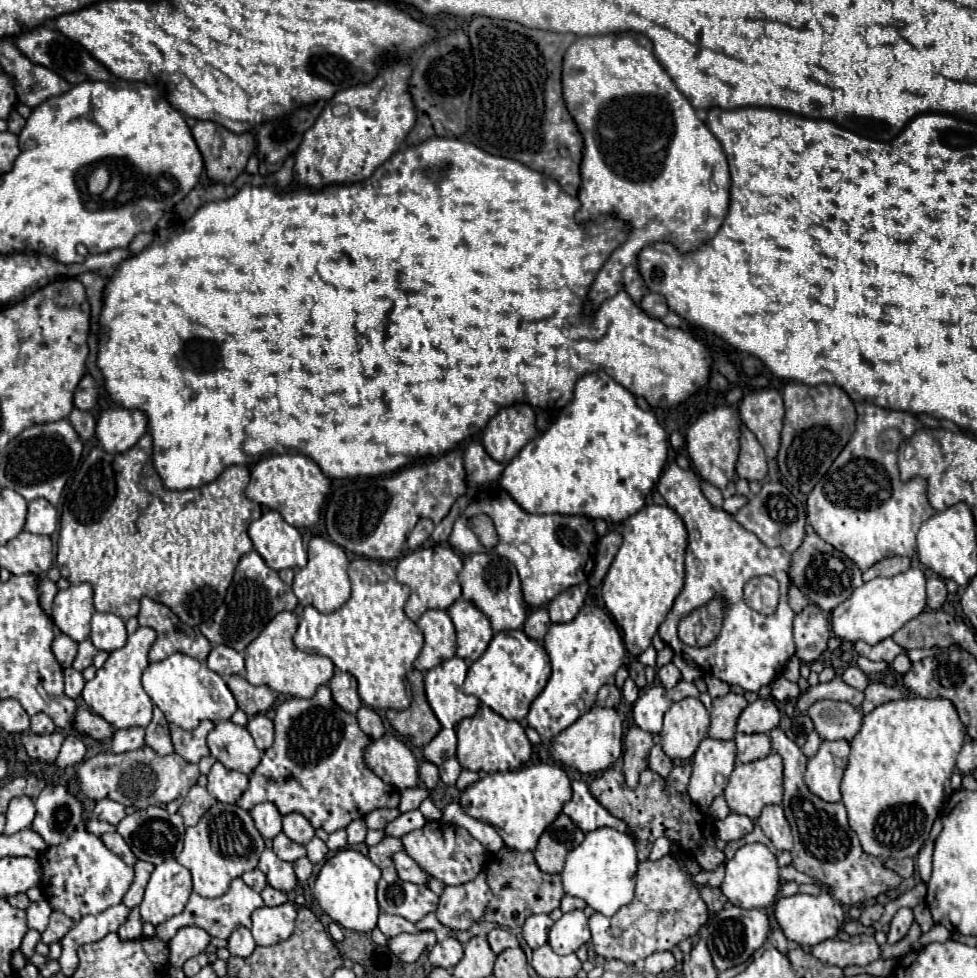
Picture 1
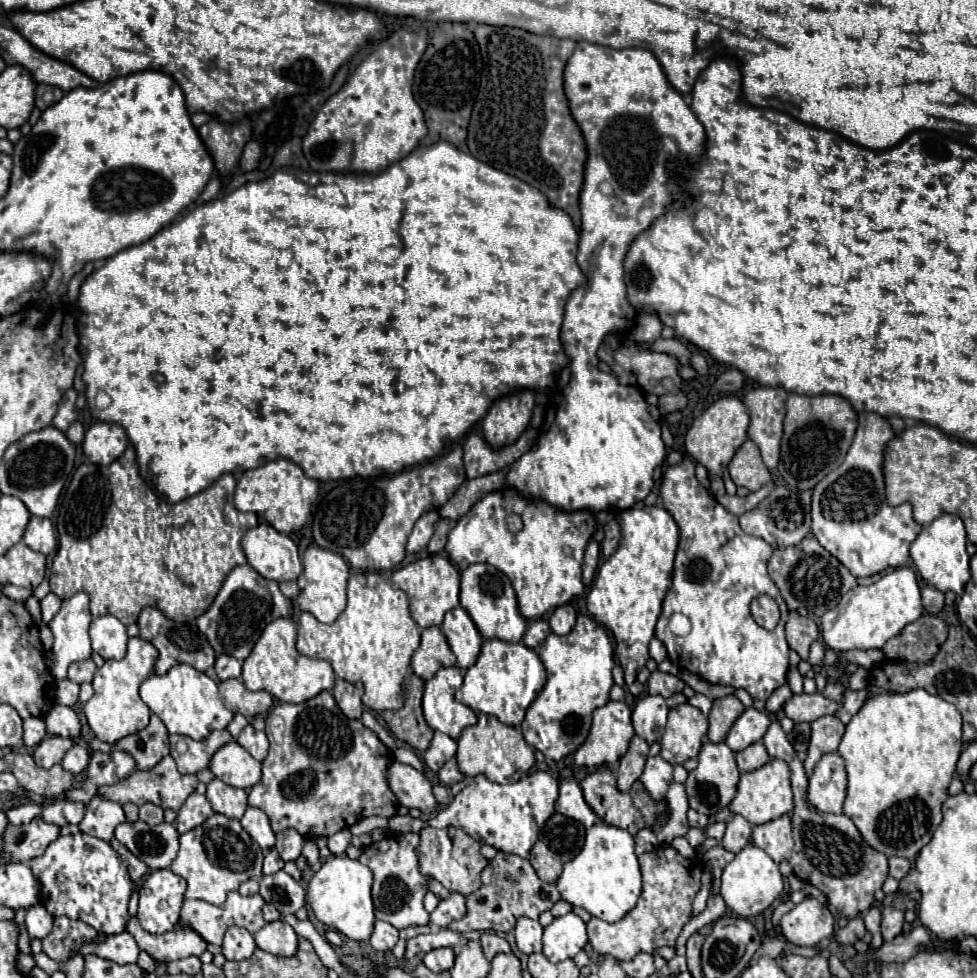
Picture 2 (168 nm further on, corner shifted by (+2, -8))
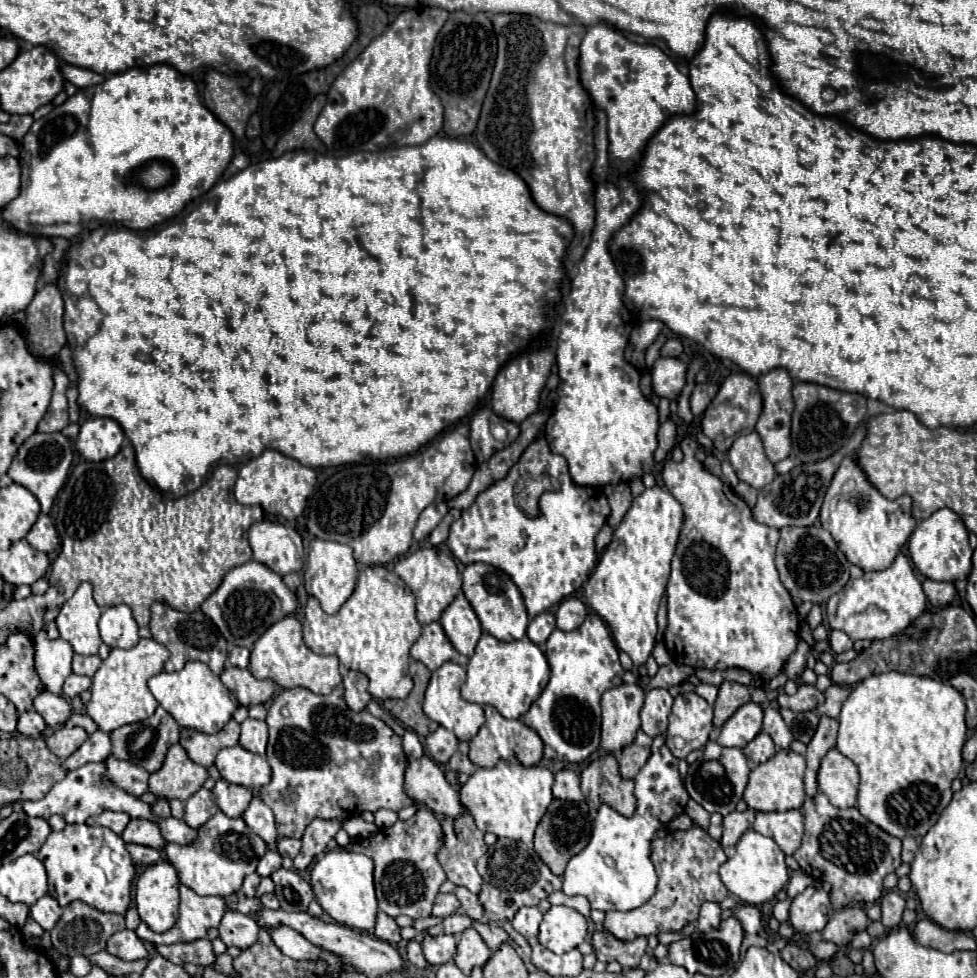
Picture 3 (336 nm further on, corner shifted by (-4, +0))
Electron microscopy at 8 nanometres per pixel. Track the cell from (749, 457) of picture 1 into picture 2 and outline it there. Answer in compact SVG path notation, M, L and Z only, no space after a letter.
M751 440L743 442L741 448L735 452L733 460L729 462L729 474L735 486L745 486L751 492L759 490L771 480L771 474L761 460L759 448Z

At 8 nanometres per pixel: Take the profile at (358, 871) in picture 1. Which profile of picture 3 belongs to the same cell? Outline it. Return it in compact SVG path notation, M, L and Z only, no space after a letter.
M331 850L319 858L311 870L311 886L321 908L339 924L355 930L373 930L377 916L377 898L373 888L373 860L349 850Z

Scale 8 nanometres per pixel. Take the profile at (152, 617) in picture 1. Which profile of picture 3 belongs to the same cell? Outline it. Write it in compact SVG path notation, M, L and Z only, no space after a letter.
M155 602L151 606L151 622L149 622L153 640L157 640L159 644L167 646L167 650L171 652L169 660L165 662L165 670L167 672L175 672L181 670L185 666L185 662L189 660L199 660L203 664L207 664L215 674L221 674L223 664L227 660L227 642L225 638L219 634L217 626L203 614L203 612L193 612L193 614L185 614L179 612L167 604Z

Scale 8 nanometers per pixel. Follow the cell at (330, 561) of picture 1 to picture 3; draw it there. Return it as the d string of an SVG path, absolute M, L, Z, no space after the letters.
M313 538L311 544L309 544L307 568L305 568L303 578L305 578L307 594L315 596L321 602L321 608L327 614L335 614L347 602L347 598L353 594L353 590L355 590L357 562L353 558L353 550L347 544Z

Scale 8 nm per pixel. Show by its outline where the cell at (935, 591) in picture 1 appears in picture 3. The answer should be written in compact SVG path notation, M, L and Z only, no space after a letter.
M925 580L923 582L923 590L927 594L928 601L935 608L943 608L947 606L953 596L955 596L955 586L951 582L935 582L935 580Z

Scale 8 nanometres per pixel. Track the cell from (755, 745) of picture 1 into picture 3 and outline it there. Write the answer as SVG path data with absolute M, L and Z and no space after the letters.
M761 732L757 734L745 748L743 748L743 754L753 762L753 764L763 764L767 762L773 754L775 754L775 744L771 742L771 738Z

